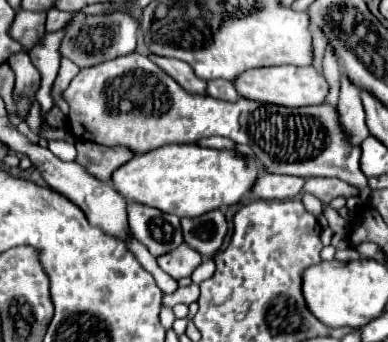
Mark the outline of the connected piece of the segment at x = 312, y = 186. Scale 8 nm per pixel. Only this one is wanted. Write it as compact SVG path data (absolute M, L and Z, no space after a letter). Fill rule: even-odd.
M308 177L306 185L304 185L304 191L316 195L326 205L338 195L344 195L344 197L358 195L358 189L350 187L348 183L344 183L340 179L332 179L332 177Z

